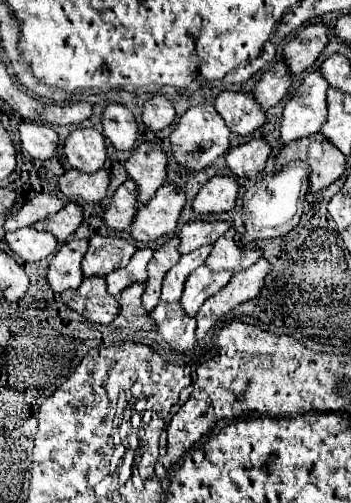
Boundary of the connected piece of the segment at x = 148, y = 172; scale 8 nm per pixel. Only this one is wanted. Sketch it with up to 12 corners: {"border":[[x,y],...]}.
{"border":[[140,143],[126,161],[146,203],[166,181],[168,157],[156,143]]}

